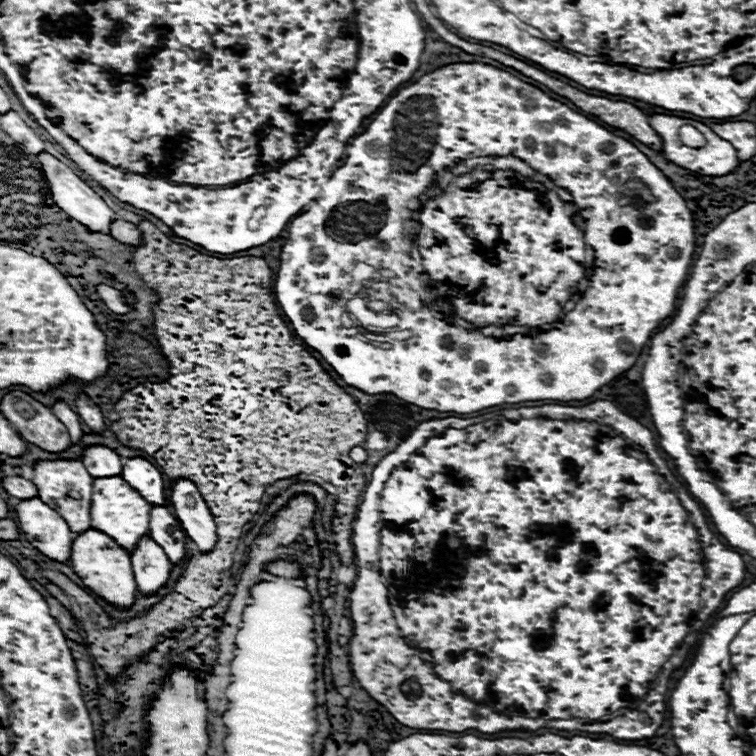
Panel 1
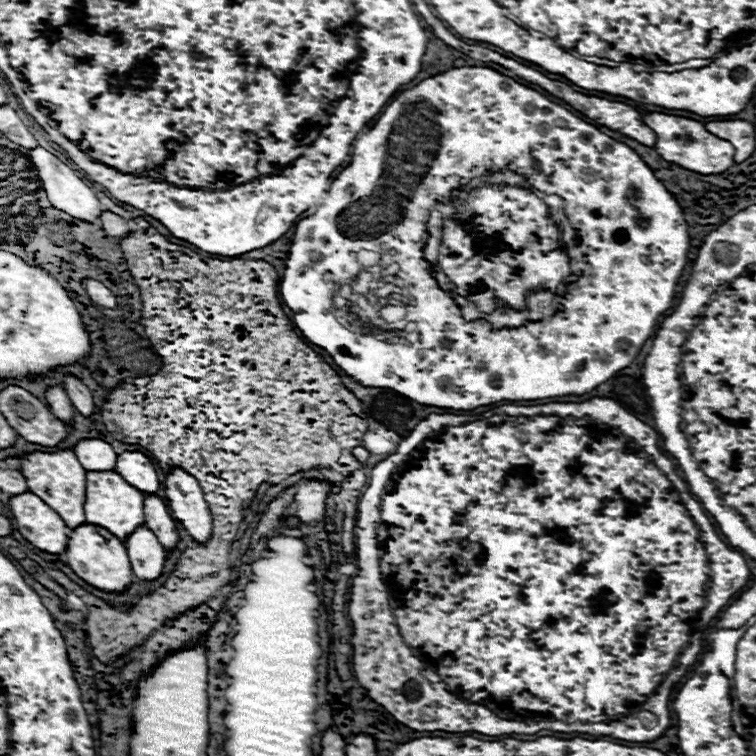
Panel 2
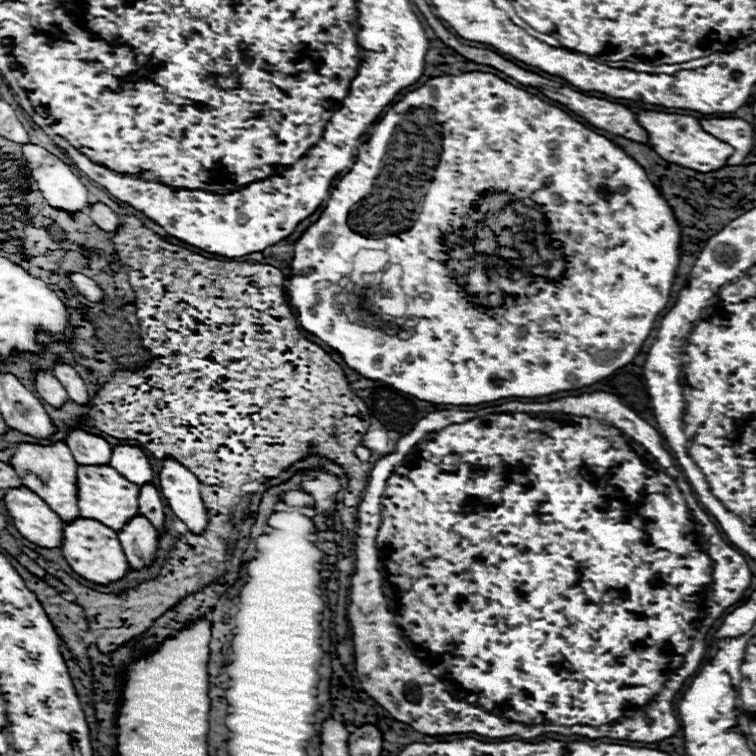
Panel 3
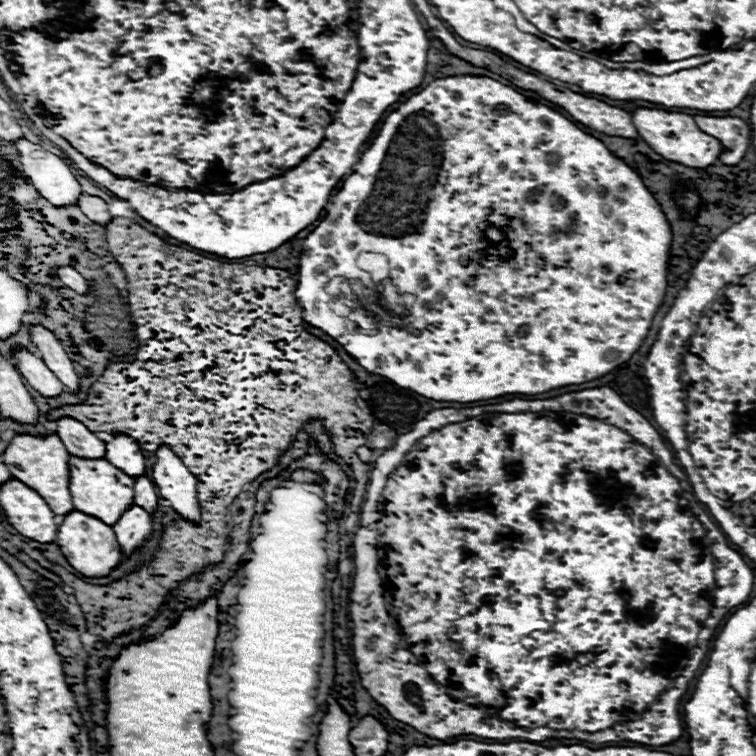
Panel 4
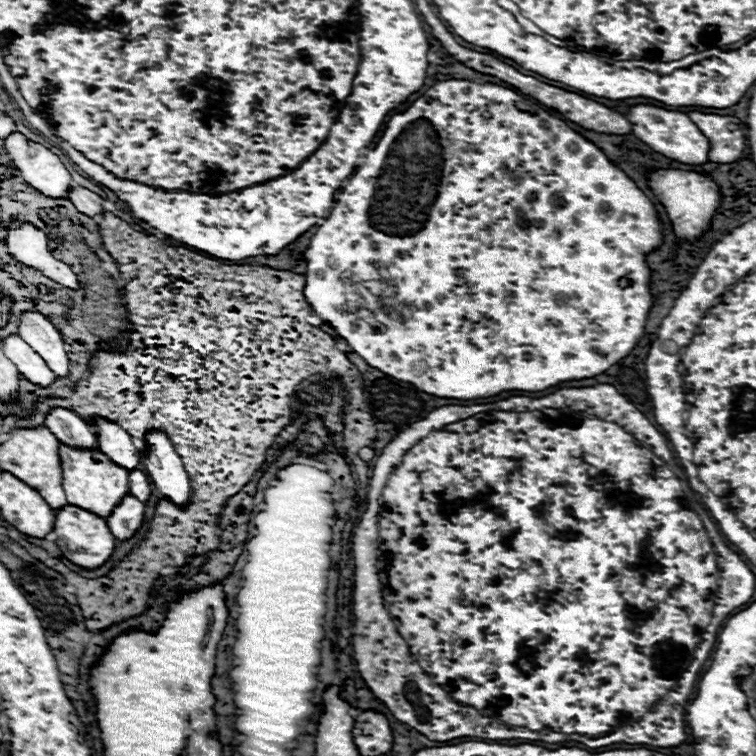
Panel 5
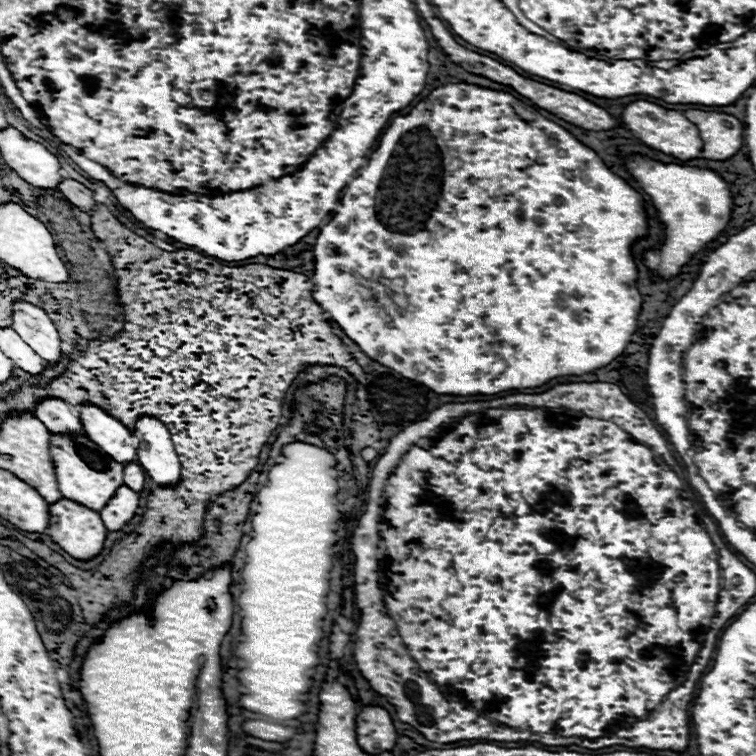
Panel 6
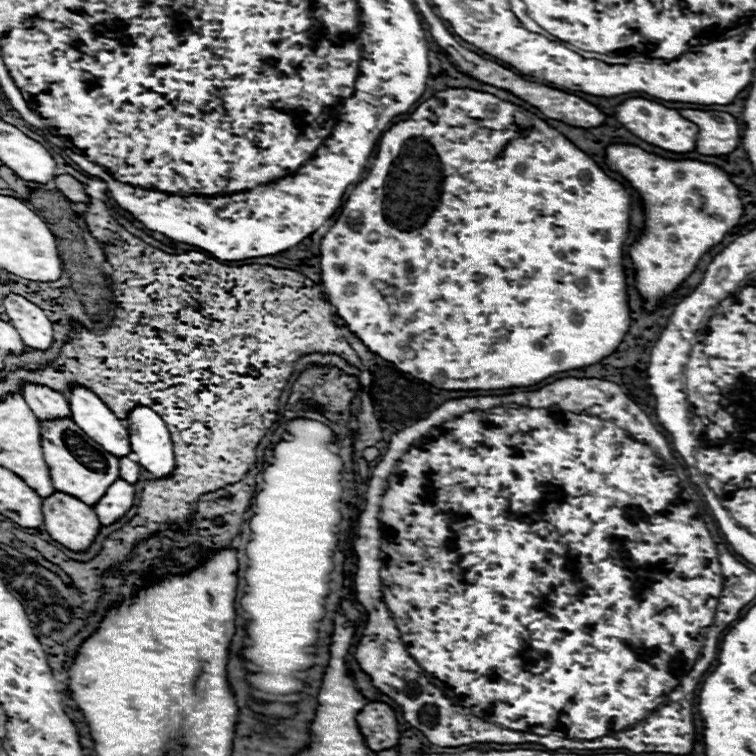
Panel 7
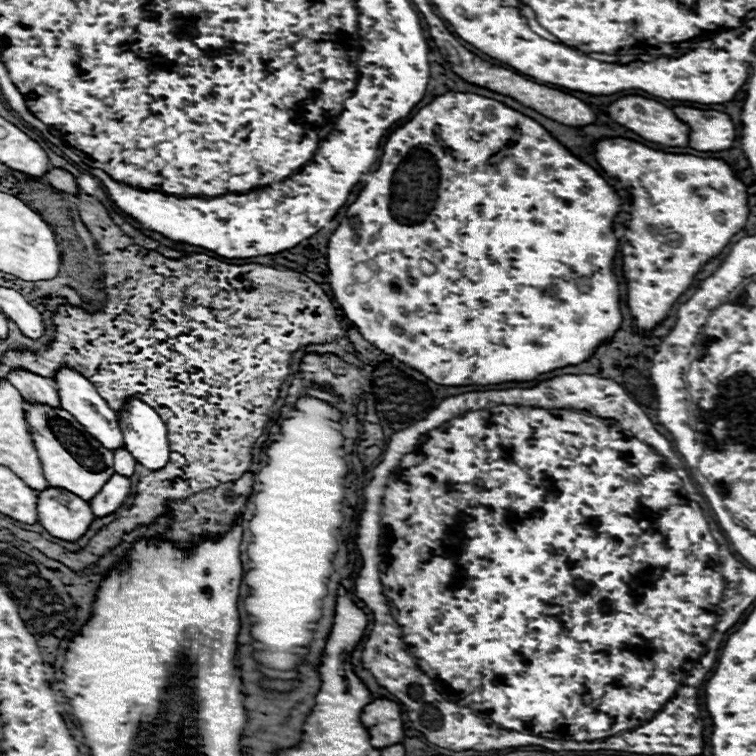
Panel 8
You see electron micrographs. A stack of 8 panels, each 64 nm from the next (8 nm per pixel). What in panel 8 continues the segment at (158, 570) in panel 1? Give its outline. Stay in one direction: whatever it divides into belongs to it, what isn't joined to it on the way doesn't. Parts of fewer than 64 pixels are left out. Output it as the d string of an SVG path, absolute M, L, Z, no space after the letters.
M112 474L108 482L102 486L102 490L88 500L88 504L96 516L108 516L118 506L122 506L128 494L130 494L130 480L120 474Z

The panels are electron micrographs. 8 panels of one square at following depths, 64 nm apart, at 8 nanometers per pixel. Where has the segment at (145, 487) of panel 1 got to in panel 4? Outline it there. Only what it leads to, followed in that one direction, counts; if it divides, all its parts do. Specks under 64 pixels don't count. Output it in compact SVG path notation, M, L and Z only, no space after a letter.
M112 434L112 438L106 440L106 458L108 462L114 462L114 466L126 470L126 474L132 478L146 474L146 460L142 456L142 450L126 434Z

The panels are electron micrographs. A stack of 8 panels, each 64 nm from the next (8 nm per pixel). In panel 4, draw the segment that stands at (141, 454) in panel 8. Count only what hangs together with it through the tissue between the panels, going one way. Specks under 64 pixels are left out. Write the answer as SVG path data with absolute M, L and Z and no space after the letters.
M162 444L154 456L156 462L152 464L150 476L158 488L160 498L168 500L168 504L184 518L190 518L190 522L198 522L200 506L196 498L196 478L186 470L170 446Z

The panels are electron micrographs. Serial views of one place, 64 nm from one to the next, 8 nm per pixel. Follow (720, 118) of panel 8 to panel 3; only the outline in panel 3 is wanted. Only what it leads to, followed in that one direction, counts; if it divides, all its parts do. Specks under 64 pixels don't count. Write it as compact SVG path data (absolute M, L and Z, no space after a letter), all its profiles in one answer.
M704 118L700 120L700 126L704 132L720 138L734 148L734 154L728 160L730 166L742 162L754 148L754 128L742 118Z

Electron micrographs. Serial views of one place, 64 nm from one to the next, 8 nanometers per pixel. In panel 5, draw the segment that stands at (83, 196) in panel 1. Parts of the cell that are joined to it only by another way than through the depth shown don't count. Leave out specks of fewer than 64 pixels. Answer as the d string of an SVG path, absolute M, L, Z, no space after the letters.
M12 132L8 138L4 138L4 146L10 162L32 188L50 198L66 198L72 178L54 152L42 144L26 140L26 136L20 132Z

